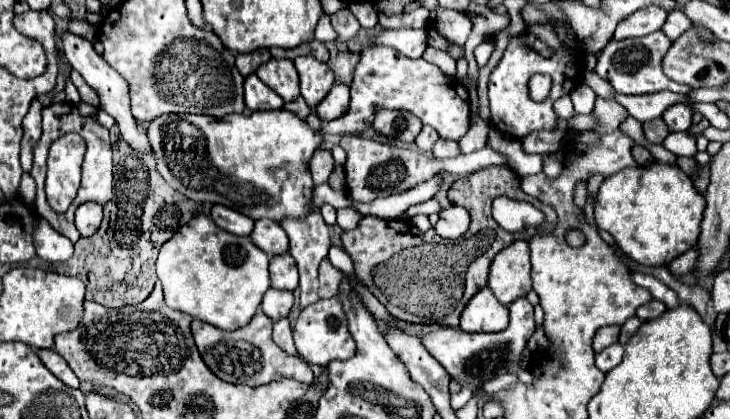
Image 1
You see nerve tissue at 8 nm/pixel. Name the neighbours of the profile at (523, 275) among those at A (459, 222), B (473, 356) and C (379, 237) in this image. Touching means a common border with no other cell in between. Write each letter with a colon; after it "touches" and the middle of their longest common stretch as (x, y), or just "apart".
A: apart
B: touches (516, 298)
C: touches (492, 262)

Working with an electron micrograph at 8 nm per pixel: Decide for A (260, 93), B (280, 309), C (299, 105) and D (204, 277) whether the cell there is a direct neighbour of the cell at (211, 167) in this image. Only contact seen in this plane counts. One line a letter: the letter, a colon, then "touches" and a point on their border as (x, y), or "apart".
A: touches (264, 110)
B: apart
C: touches (293, 113)
D: touches (234, 209)

